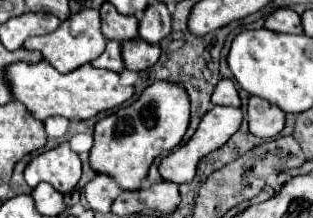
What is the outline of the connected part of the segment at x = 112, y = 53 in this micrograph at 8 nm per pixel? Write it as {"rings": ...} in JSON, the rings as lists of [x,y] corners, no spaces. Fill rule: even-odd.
{"rings":[[[107,41],[107,47],[105,51],[91,61],[93,67],[101,67],[101,69],[111,69],[115,73],[123,71],[123,59],[121,59],[121,47],[117,41]]]}

